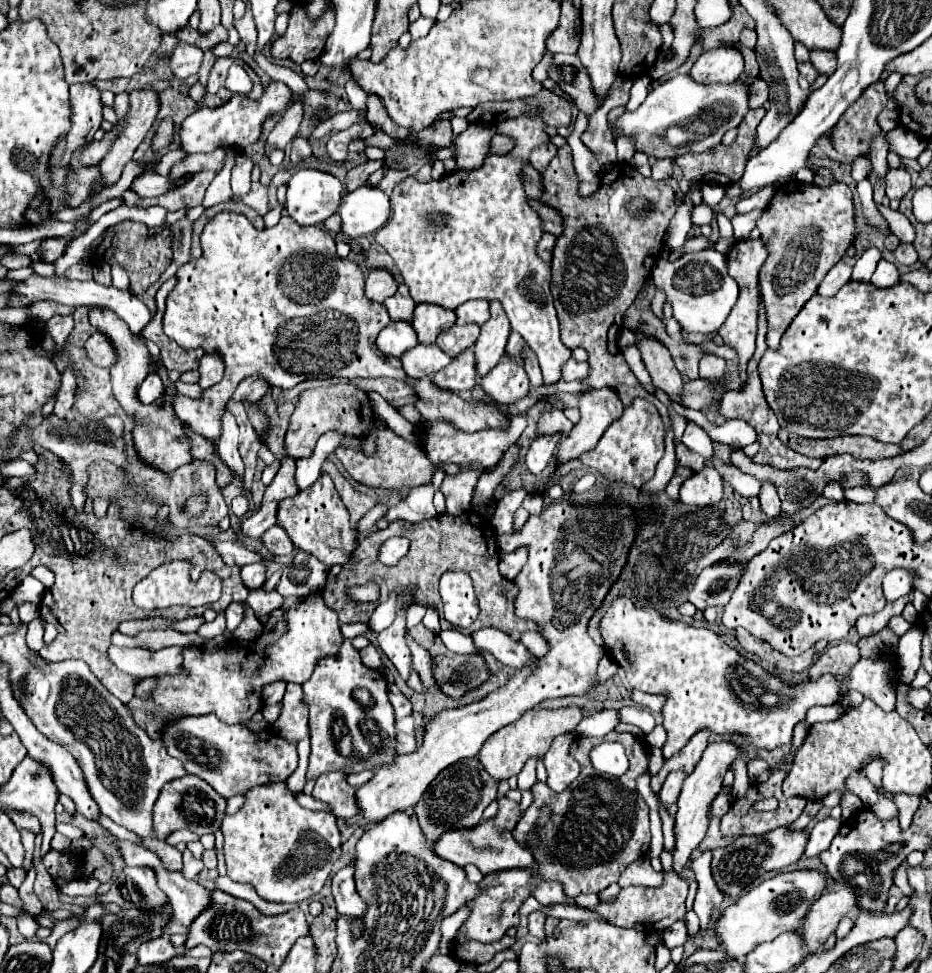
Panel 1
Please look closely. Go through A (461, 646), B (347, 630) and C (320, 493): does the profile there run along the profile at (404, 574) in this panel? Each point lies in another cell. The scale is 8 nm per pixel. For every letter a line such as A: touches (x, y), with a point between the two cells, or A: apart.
A: touches (464, 633)
B: touches (355, 622)
C: touches (350, 558)

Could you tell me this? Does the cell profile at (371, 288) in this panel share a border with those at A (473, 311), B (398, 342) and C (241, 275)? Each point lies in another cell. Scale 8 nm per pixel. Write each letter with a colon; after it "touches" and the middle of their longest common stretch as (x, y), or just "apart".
A: apart
B: apart
C: touches (366, 295)

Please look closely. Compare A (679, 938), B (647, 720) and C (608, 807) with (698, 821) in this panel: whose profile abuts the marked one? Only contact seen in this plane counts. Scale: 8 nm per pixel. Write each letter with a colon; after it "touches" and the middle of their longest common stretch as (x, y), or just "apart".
A: apart
B: apart
C: apart

